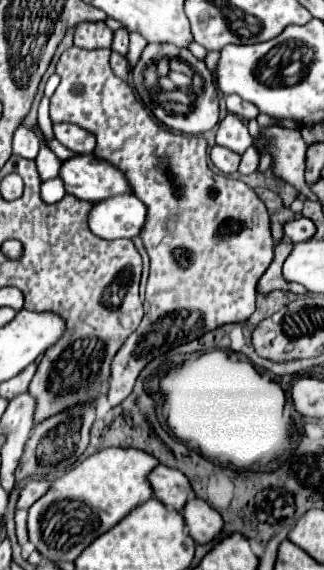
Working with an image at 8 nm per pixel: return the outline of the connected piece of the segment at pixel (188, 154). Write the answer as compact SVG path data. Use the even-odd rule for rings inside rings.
M76 46L64 50L56 64L60 86L50 98L50 120L54 124L74 122L94 132L98 140L96 156L118 166L130 180L136 198L142 200L148 208L146 226L142 230L142 242L150 256L144 318L112 360L112 384L108 392L108 402L110 406L118 406L130 396L136 378L148 362L224 324L246 322L252 316L256 308L256 282L272 262L274 238L270 234L270 216L256 192L242 181L239 184L237 179L234 179L234 184L227 184L228 177L216 180L208 165L208 144L202 136L187 137L162 130L162 124L138 100L134 90L112 74L108 64L110 52L110 48L82 50ZM170 155L174 155L174 170L170 172L168 160L166 180L166 158L170 158Z

